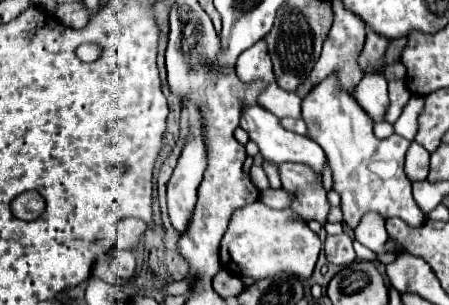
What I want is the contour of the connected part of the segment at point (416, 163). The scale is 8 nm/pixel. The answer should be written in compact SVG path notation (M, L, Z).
M412 142L408 154L406 154L406 176L416 182L416 180L426 180L428 176L428 166L430 166L430 154L422 150L416 142Z

